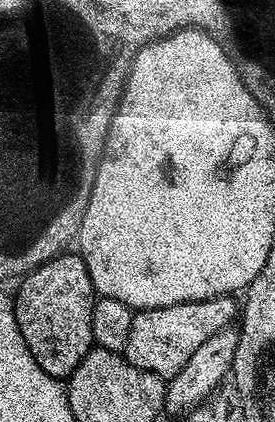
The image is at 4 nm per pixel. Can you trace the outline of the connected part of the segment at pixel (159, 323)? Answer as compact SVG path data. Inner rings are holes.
M218 295L205 301L135 311L133 325L129 325L129 341L125 341L125 349L121 354L129 361L129 365L169 381L174 375L181 373L181 369L185 369L185 361L189 361L194 351L201 349L202 343L209 341L213 333L232 326L236 322L237 303L234 303L235 301L232 296Z

